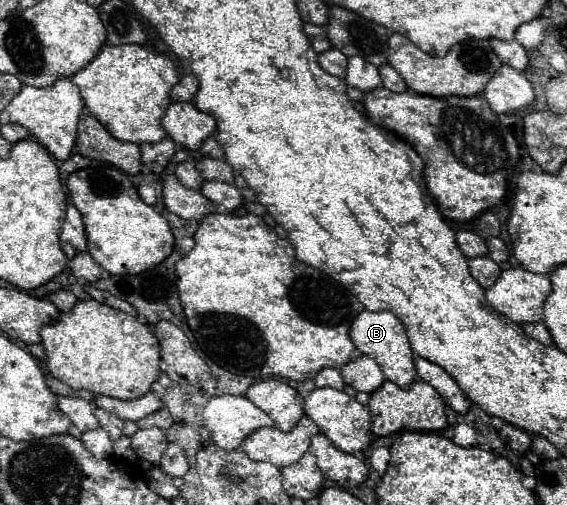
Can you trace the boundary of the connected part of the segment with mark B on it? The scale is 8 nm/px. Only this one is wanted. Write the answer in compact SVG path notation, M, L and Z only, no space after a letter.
M361 310L351 324L351 340L363 354L371 356L381 366L387 380L391 380L399 386L411 386L413 384L413 380L415 380L415 354L409 346L403 324L399 322L399 318L393 312Z

